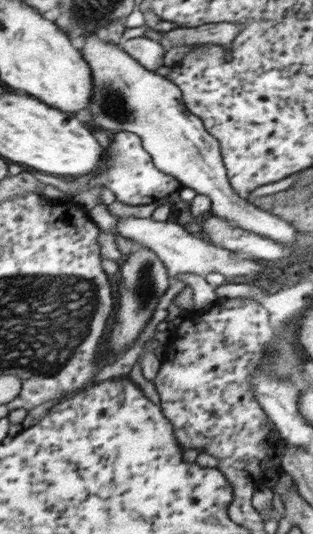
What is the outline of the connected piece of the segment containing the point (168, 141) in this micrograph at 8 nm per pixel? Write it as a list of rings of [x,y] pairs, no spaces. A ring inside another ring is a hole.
[[[85,33],[81,50],[92,68],[94,94],[89,105],[93,124],[109,133],[133,132],[141,138],[143,148],[152,156],[158,170],[175,177],[181,187],[193,188],[196,194],[211,199],[213,214],[235,221],[235,226],[271,238],[296,249],[297,230],[292,224],[241,198],[232,188],[224,165],[223,149],[204,126],[204,120],[191,113],[184,104],[181,89],[167,76],[146,69],[120,44],[109,44],[99,34]]]

